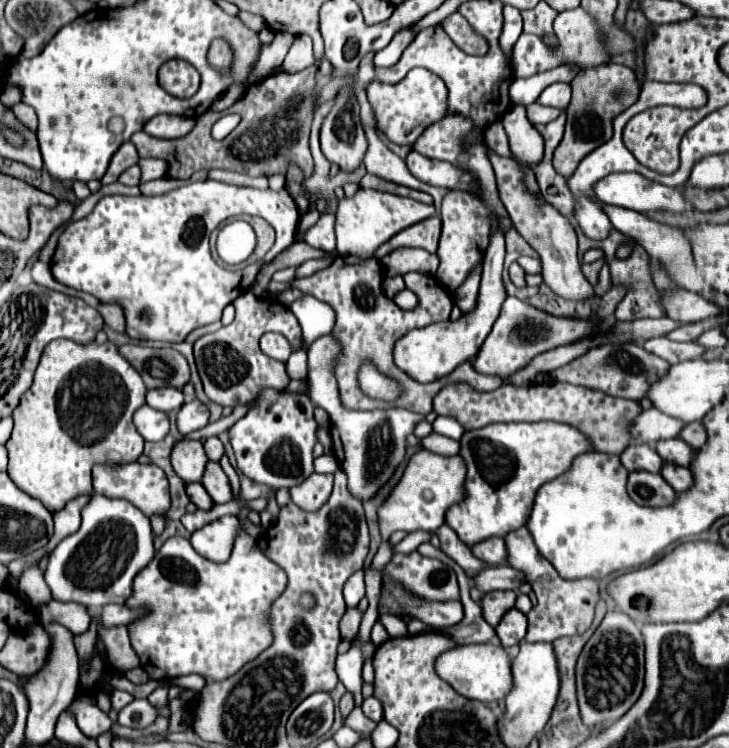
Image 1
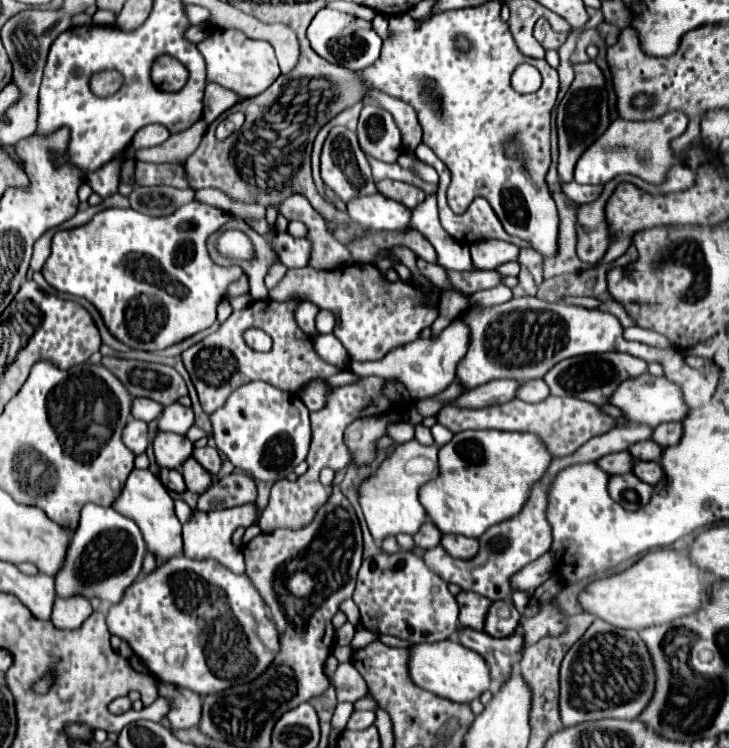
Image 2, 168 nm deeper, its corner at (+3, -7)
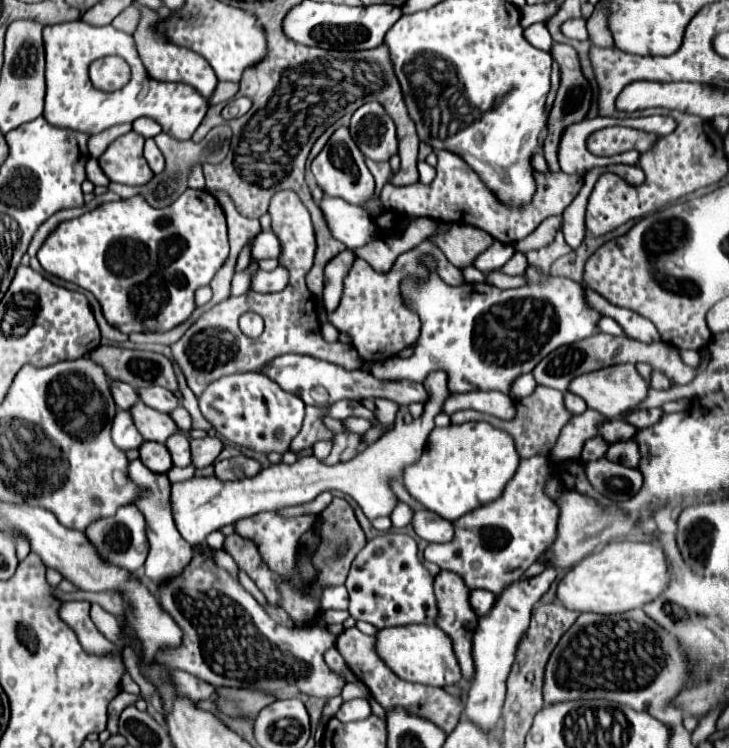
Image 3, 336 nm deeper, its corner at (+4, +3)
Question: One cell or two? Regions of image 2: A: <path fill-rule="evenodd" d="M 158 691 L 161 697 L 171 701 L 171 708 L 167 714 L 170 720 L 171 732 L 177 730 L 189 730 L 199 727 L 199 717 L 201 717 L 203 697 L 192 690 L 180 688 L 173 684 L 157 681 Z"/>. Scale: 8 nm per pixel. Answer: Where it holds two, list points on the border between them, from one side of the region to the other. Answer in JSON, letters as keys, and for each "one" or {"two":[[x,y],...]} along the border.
{"A":"one"}

